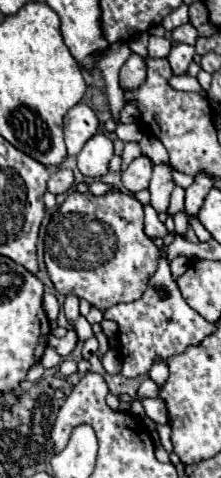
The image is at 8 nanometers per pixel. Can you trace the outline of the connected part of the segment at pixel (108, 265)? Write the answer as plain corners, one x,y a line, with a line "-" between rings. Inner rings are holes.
72,192
52,216
44,238
44,260
48,276
60,294
76,294
94,308
106,312
120,302
142,296
150,274
154,274
160,252
144,234
142,204
122,192
92,196

